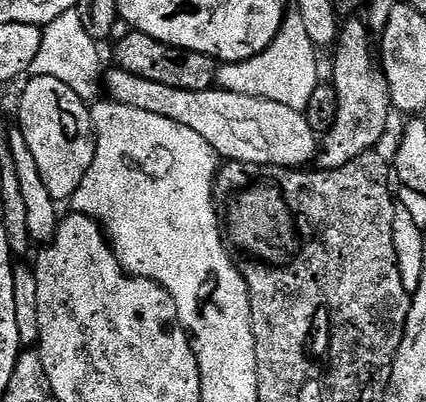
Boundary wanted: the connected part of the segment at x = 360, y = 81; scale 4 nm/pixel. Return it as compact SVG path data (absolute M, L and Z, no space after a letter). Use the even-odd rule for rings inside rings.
M358 16L341 23L334 56L334 78L332 84L338 97L336 124L324 135L320 142L320 153L316 162L323 170L344 168L352 160L371 153L374 146L386 134L386 125L392 115L390 89L386 73L382 70L382 59L376 49L376 38L371 27Z

